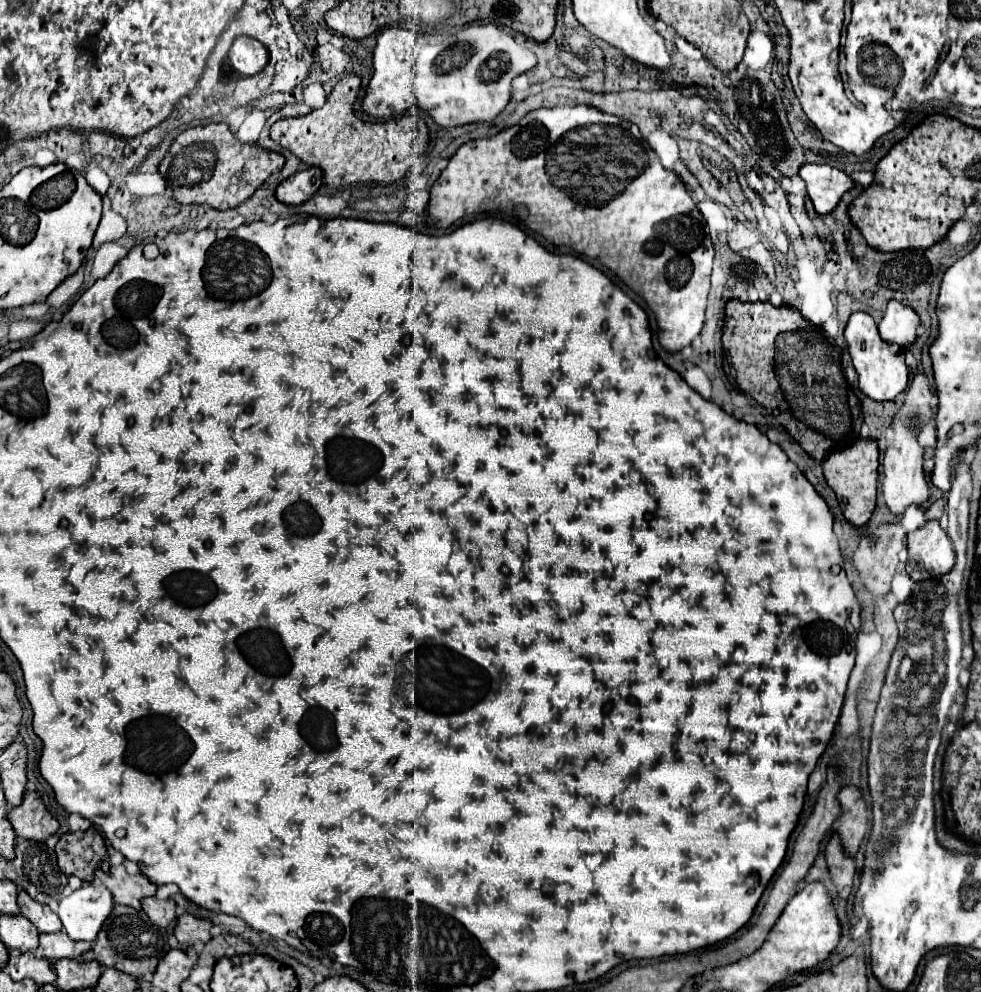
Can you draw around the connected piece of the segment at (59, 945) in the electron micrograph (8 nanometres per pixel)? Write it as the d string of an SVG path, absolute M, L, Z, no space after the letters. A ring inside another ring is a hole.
M64 930L56 932L56 934L40 934L40 946L34 952L34 956L38 958L46 958L50 964L54 964L60 958L80 958L82 952L90 950L92 944L90 942L72 942Z

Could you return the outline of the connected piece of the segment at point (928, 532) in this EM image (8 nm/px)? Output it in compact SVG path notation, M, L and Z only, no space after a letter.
M930 520L908 534L908 554L906 572L912 580L928 580L946 574L956 562L952 540L938 520Z

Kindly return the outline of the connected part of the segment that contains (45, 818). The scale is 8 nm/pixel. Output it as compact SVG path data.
M26 792L20 808L12 808L8 812L8 820L18 838L34 842L46 842L60 828L56 818L52 818L42 804L38 792Z

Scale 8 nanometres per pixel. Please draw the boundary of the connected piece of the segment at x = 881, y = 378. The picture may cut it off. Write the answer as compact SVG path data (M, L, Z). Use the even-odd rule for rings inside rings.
M854 312L848 320L848 326L844 330L844 338L854 362L854 368L860 378L860 390L876 400L876 402L886 402L894 400L898 394L902 394L908 386L908 376L910 370L906 366L904 350L898 344L888 344L878 336L878 328L874 324L874 318L866 312Z

